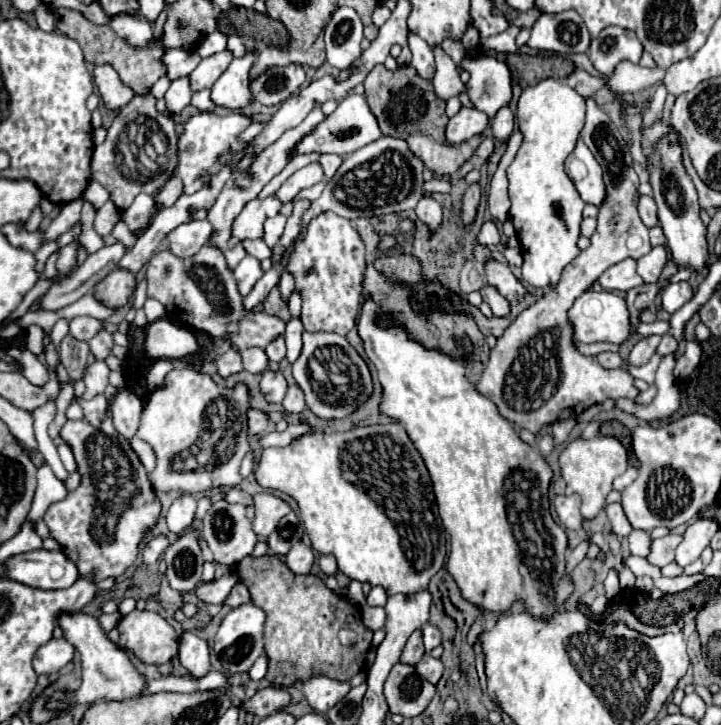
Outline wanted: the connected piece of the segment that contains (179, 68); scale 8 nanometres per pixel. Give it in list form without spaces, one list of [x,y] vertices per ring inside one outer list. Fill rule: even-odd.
[[[169,49],[163,55],[163,63],[167,65],[167,77],[169,79],[189,75],[199,65],[199,61],[201,61],[201,57],[197,53],[187,53],[181,49]]]

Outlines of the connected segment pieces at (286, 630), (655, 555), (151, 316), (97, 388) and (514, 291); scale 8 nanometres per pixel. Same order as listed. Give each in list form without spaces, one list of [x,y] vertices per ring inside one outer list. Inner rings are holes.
[[[247,555],[237,567],[235,573],[239,575],[239,581],[249,589],[251,593],[251,601],[261,607],[267,613],[265,619],[265,653],[269,657],[269,671],[265,675],[265,679],[273,685],[283,685],[289,687],[293,683],[303,683],[311,677],[329,677],[329,679],[337,679],[337,681],[349,681],[347,677],[351,677],[353,673],[359,673],[365,665],[365,653],[371,645],[371,631],[367,631],[361,623],[361,611],[357,607],[353,607],[345,597],[335,595],[333,591],[329,591],[325,587],[325,583],[315,577],[315,575],[295,575],[283,561],[279,561],[273,555],[263,555],[263,557],[251,557]],[[341,627],[349,627],[353,631],[359,633],[359,643],[355,643],[353,647],[341,647],[339,643],[339,631]],[[285,663],[293,665],[293,671],[287,673],[283,667]]]
[[[669,533],[665,537],[659,537],[659,539],[653,539],[651,541],[651,553],[649,553],[649,561],[653,565],[667,565],[675,559],[675,549],[677,545],[681,543],[681,535],[675,535],[675,533]]]
[[[147,299],[143,309],[145,309],[145,315],[147,315],[147,321],[149,323],[153,323],[153,321],[157,321],[157,319],[161,319],[161,317],[167,315],[165,313],[165,307],[159,301],[155,301],[155,299]]]
[[[105,361],[91,363],[87,367],[87,371],[85,371],[85,377],[83,377],[83,381],[87,385],[87,391],[85,391],[83,399],[91,399],[91,397],[103,393],[105,387],[107,387],[107,379],[109,379],[109,367],[107,367],[107,363]]]
[[[487,261],[485,263],[485,271],[487,271],[487,279],[491,285],[495,285],[499,289],[499,293],[509,301],[509,303],[517,303],[519,299],[523,299],[527,295],[527,289],[523,287],[523,283],[511,273],[507,263],[497,263],[497,261]]]

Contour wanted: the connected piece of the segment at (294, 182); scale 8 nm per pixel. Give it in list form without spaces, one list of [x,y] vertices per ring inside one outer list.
[[[309,163],[307,167],[299,169],[297,173],[293,173],[281,187],[279,191],[275,193],[275,197],[281,201],[281,203],[289,203],[301,189],[305,187],[313,187],[315,183],[323,181],[323,169],[319,163]]]

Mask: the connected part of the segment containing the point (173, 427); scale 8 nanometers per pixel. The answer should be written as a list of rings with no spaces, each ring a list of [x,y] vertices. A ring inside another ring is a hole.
[[[190,365],[169,371],[163,385],[157,387],[147,397],[147,403],[143,405],[143,413],[141,413],[139,431],[137,431],[137,437],[149,443],[157,457],[155,471],[149,473],[151,489],[155,493],[159,491],[205,493],[215,487],[237,487],[243,481],[239,473],[241,459],[251,449],[249,427],[247,427],[249,401],[251,401],[251,393],[245,383],[237,383],[235,387],[221,387],[211,379],[211,375],[203,371],[195,371]],[[215,399],[225,399],[229,403],[229,431],[233,433],[233,439],[231,439],[233,447],[227,447],[227,451],[231,453],[231,457],[225,463],[219,459],[217,463],[211,463],[211,465],[191,467],[191,447],[195,447],[195,443],[199,441],[207,405],[213,403]],[[177,451],[187,453],[187,459],[177,459]],[[237,453],[239,457],[235,457]]]

